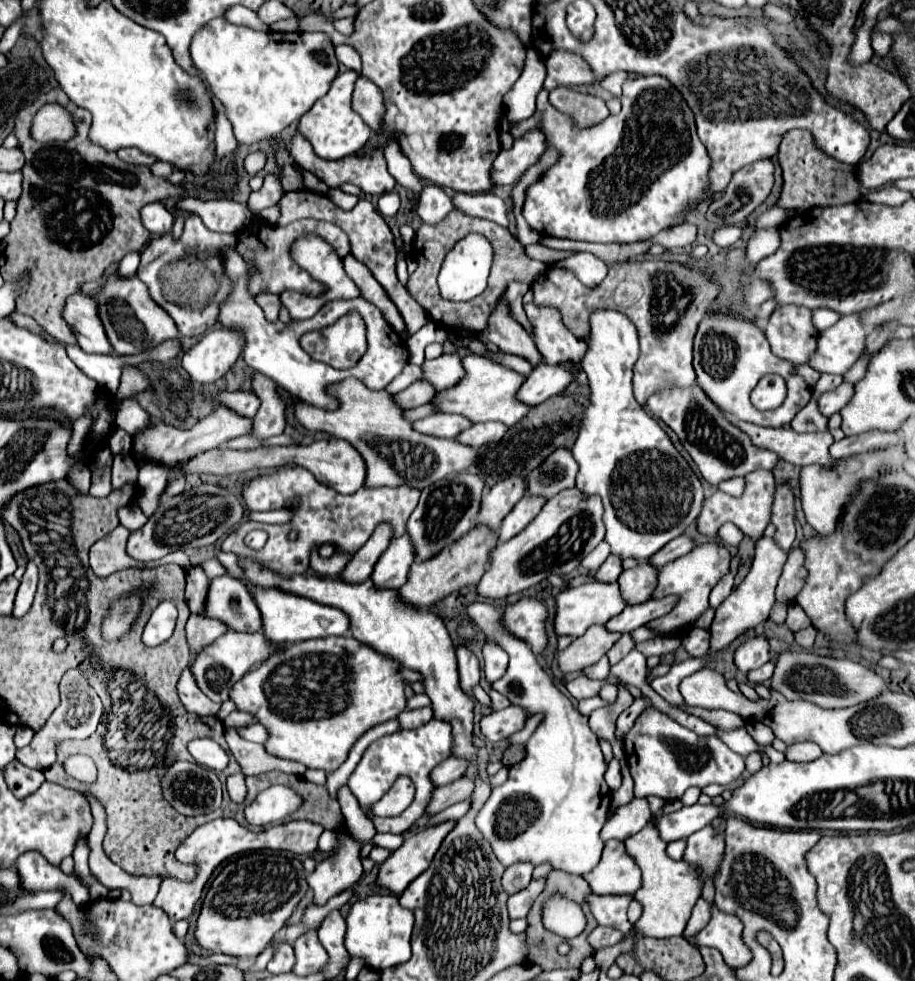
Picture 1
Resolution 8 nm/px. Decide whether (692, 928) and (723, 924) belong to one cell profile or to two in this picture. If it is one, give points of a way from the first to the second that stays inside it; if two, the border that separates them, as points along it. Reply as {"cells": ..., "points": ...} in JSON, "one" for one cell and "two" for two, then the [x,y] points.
{"cells":"two","points":[[701,933],[703,928],[710,922],[711,919],[711,905],[702,896]]}

